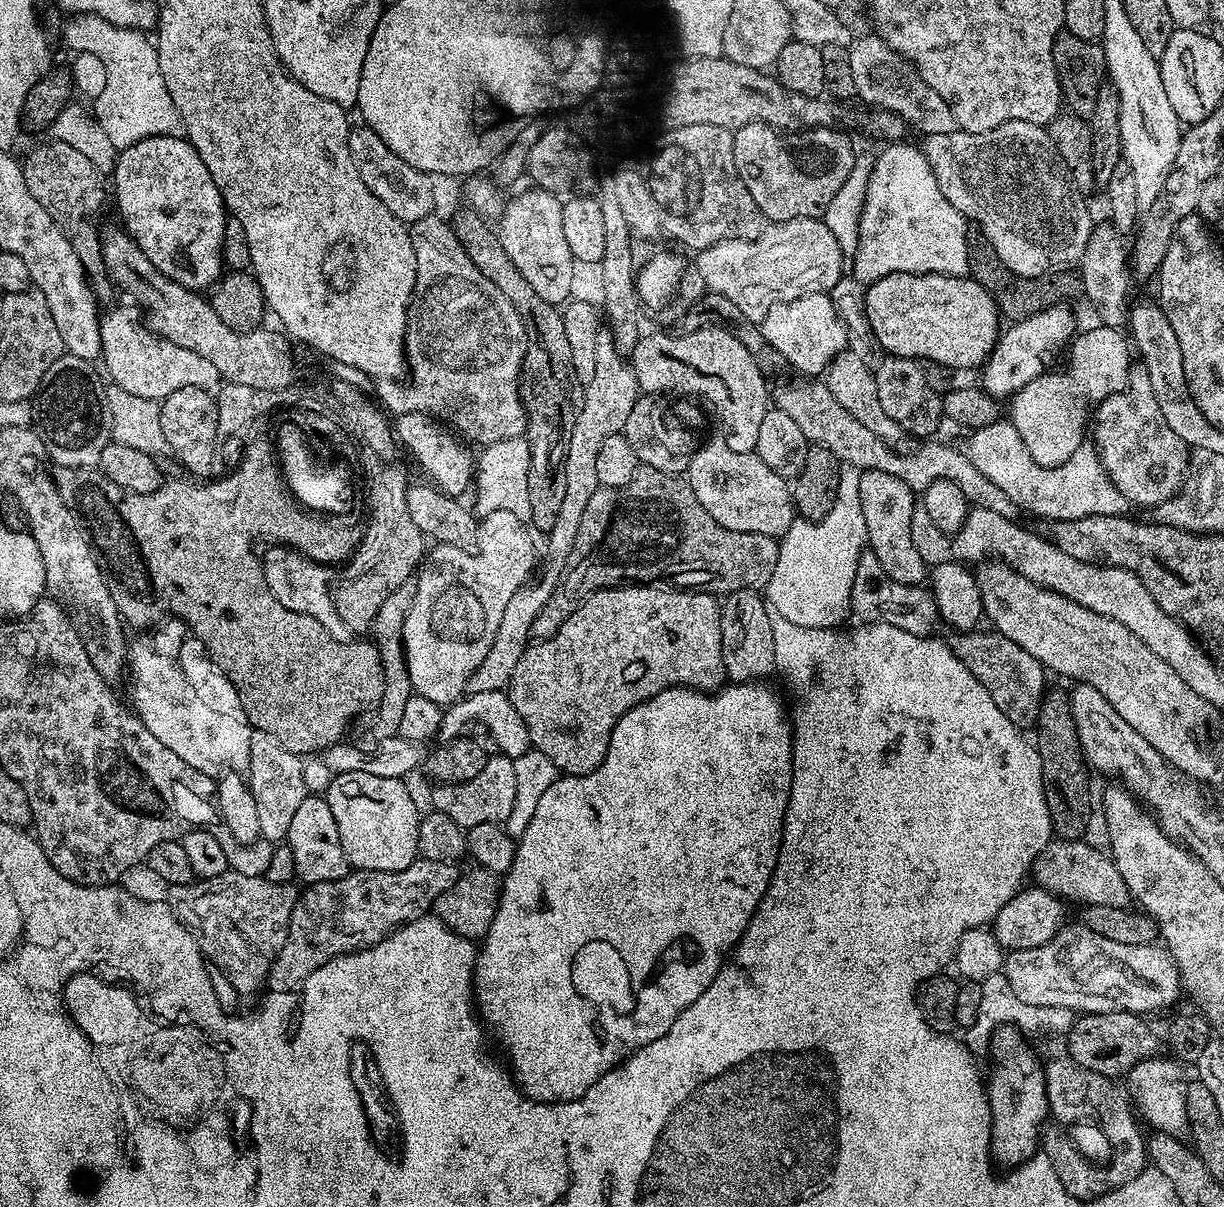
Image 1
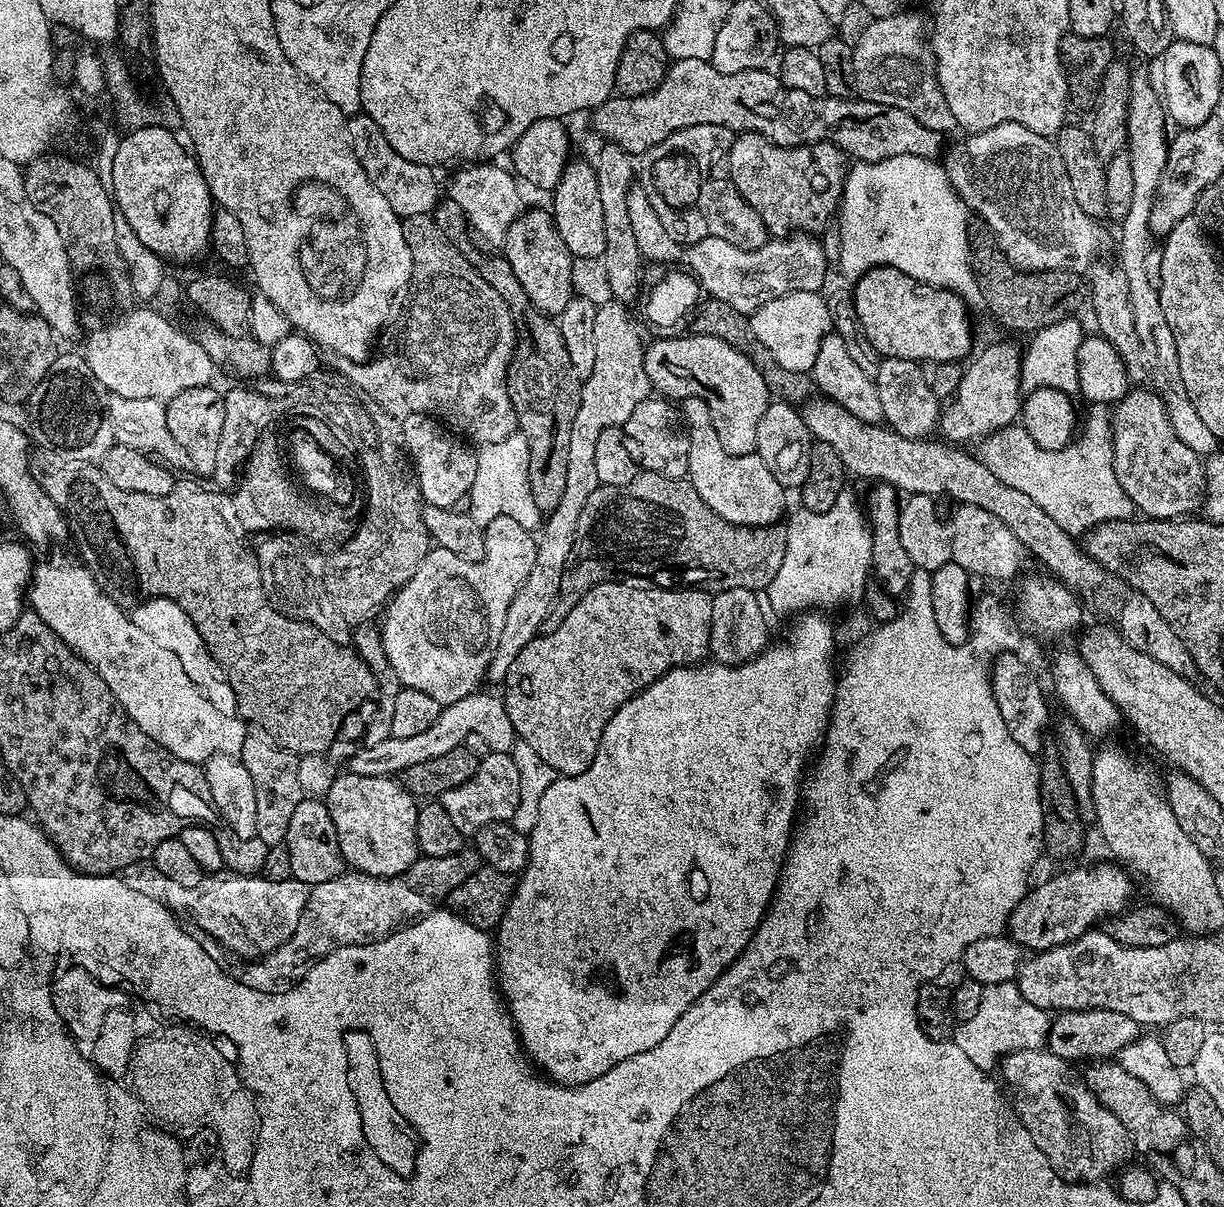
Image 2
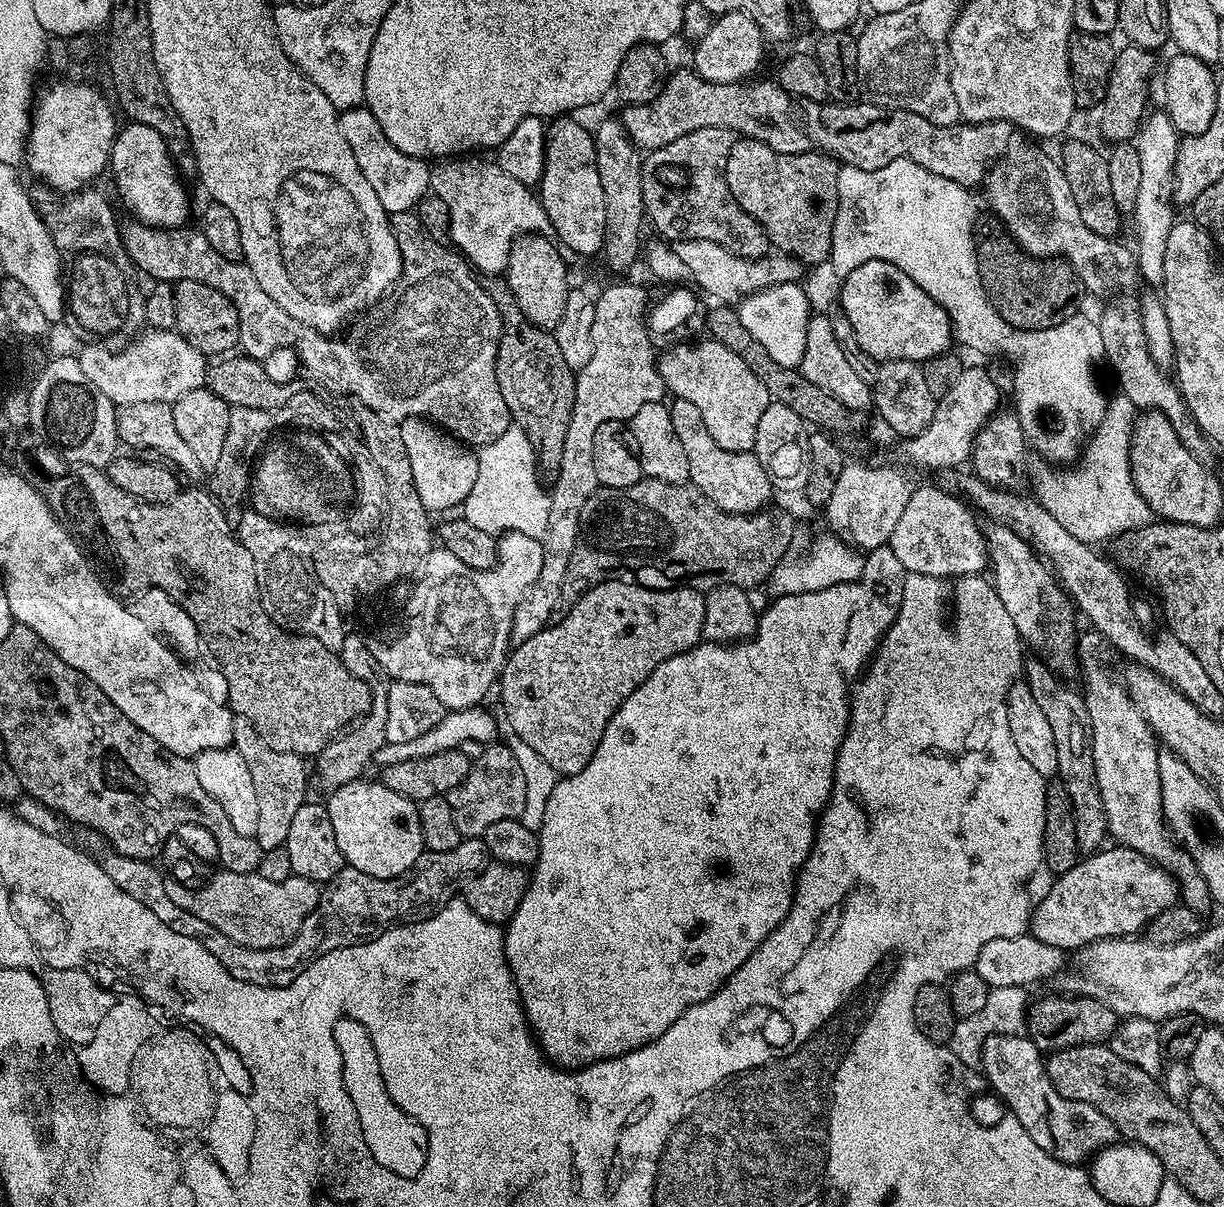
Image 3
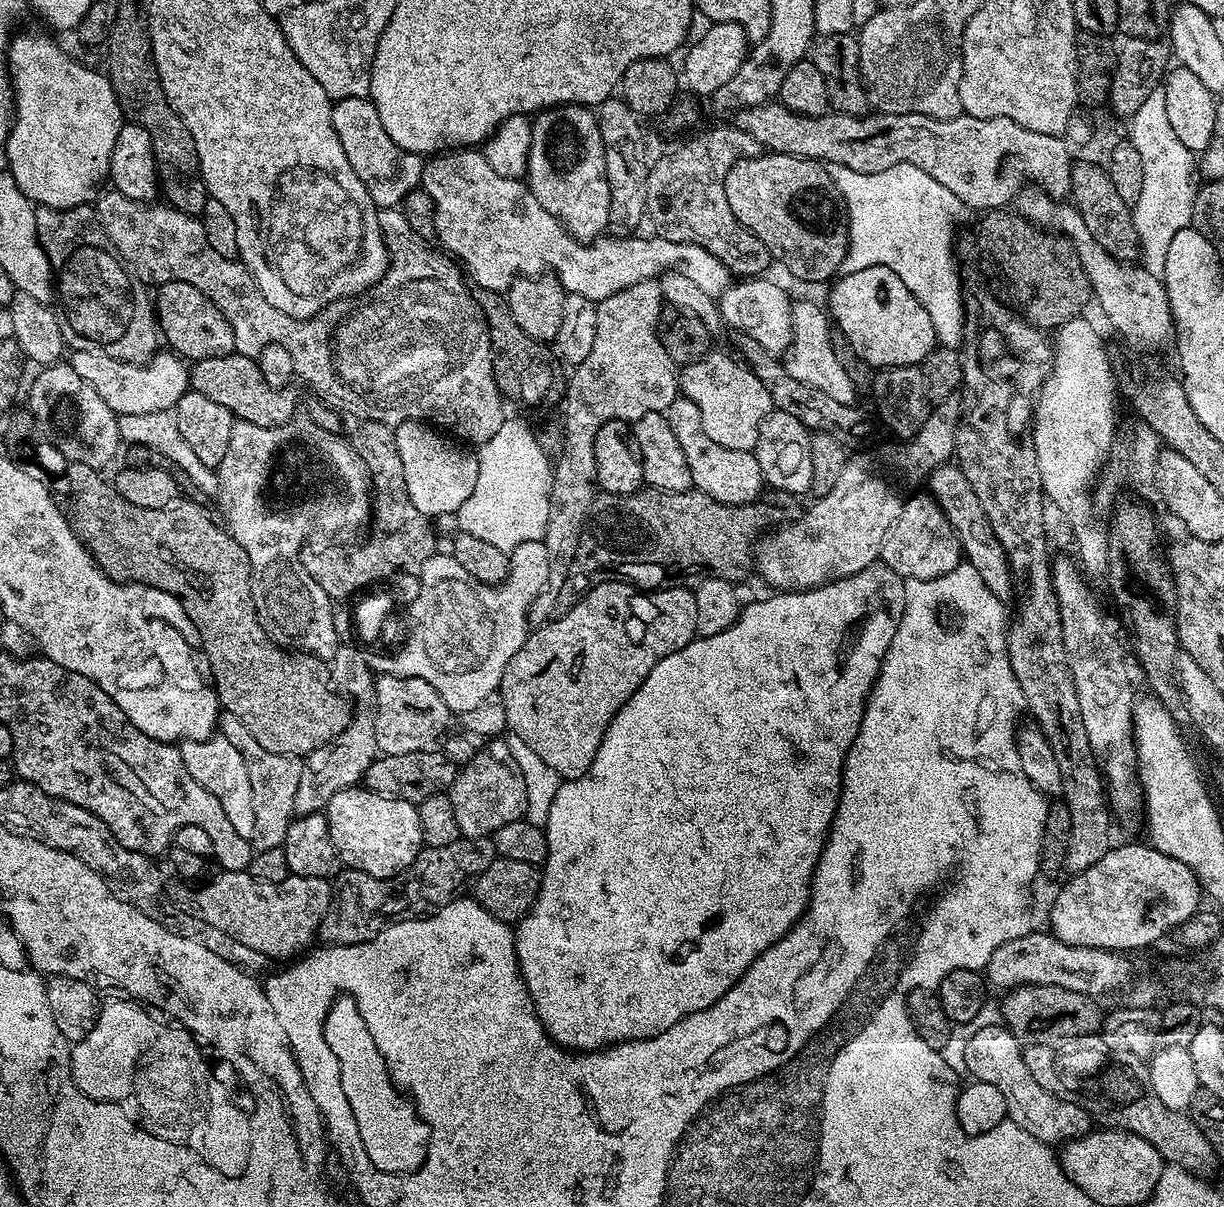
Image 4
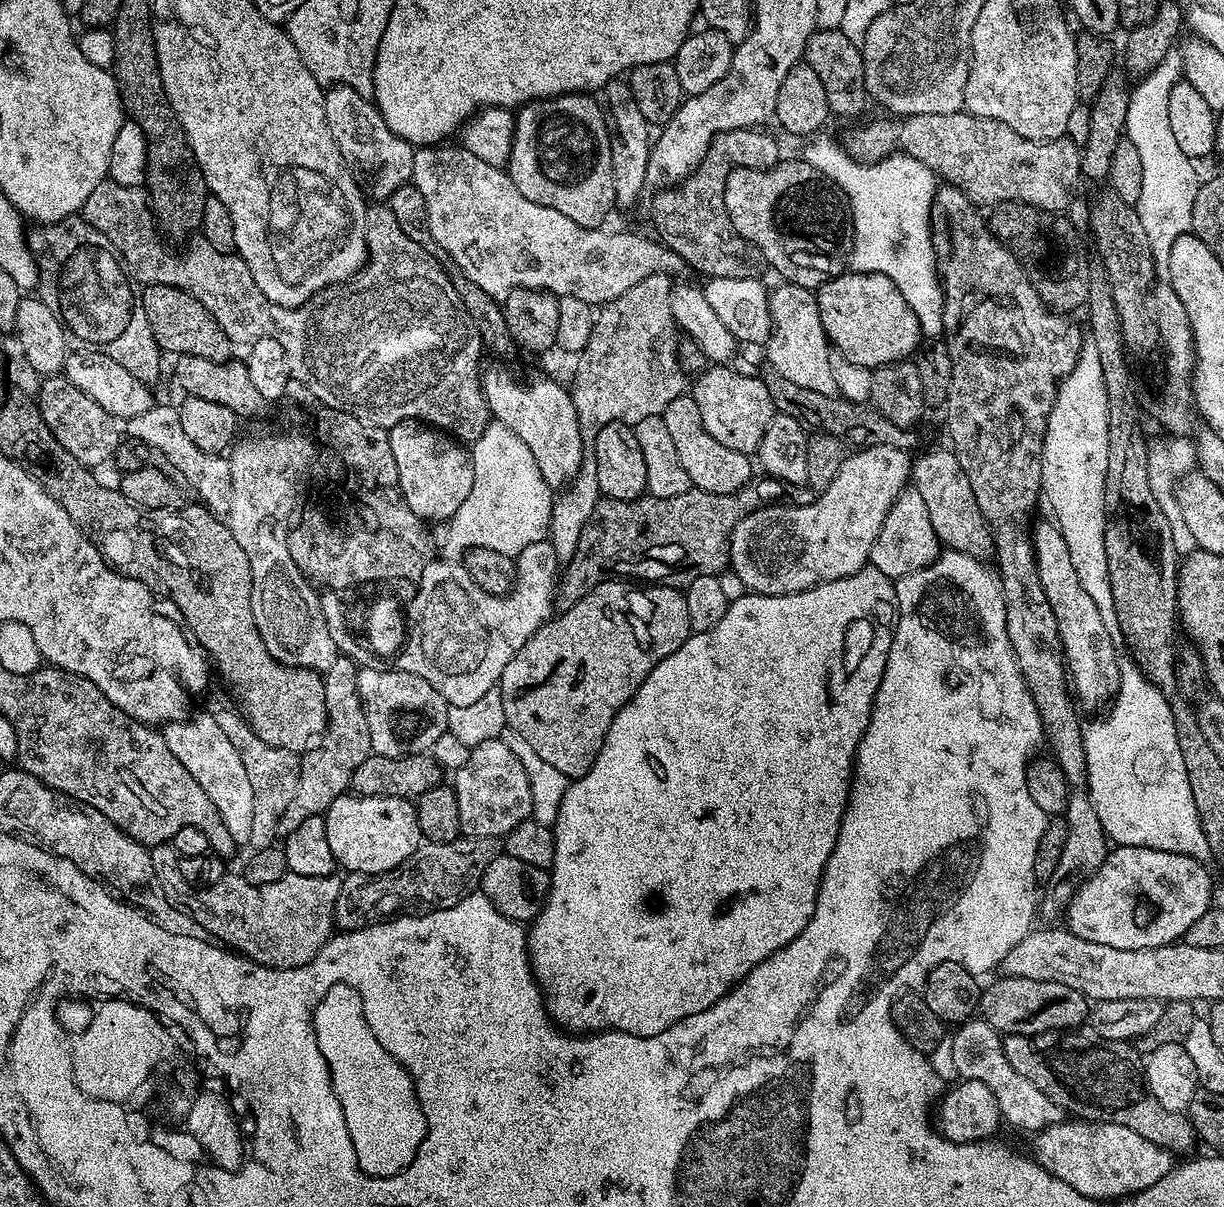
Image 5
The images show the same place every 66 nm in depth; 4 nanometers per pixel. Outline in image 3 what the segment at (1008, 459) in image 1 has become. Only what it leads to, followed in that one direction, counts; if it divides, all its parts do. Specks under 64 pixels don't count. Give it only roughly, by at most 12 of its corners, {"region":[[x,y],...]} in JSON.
{"region":[[1108,406],[1072,466],[1036,499],[1093,546],[1155,512],[1129,462],[1138,410]]}

